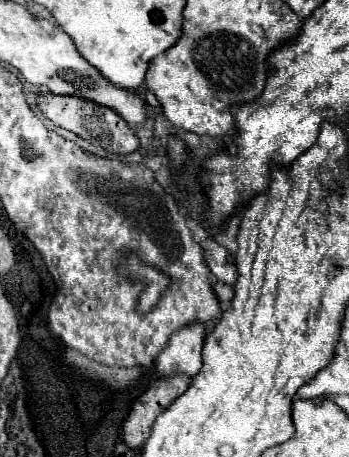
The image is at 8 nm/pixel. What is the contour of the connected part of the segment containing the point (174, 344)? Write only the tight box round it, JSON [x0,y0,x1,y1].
[154,322,206,376]

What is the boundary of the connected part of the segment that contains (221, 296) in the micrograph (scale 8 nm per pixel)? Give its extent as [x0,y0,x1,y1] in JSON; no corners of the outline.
[214,282,234,308]

